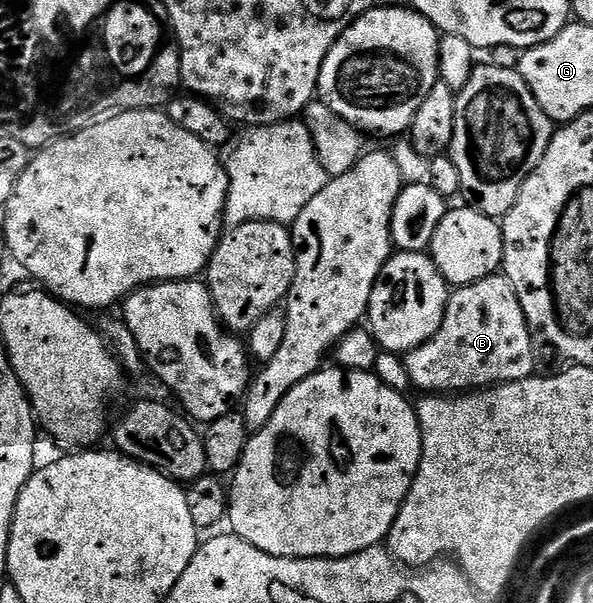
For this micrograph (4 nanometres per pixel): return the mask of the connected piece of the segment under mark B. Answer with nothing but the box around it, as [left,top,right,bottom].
[403,273,538,393]

